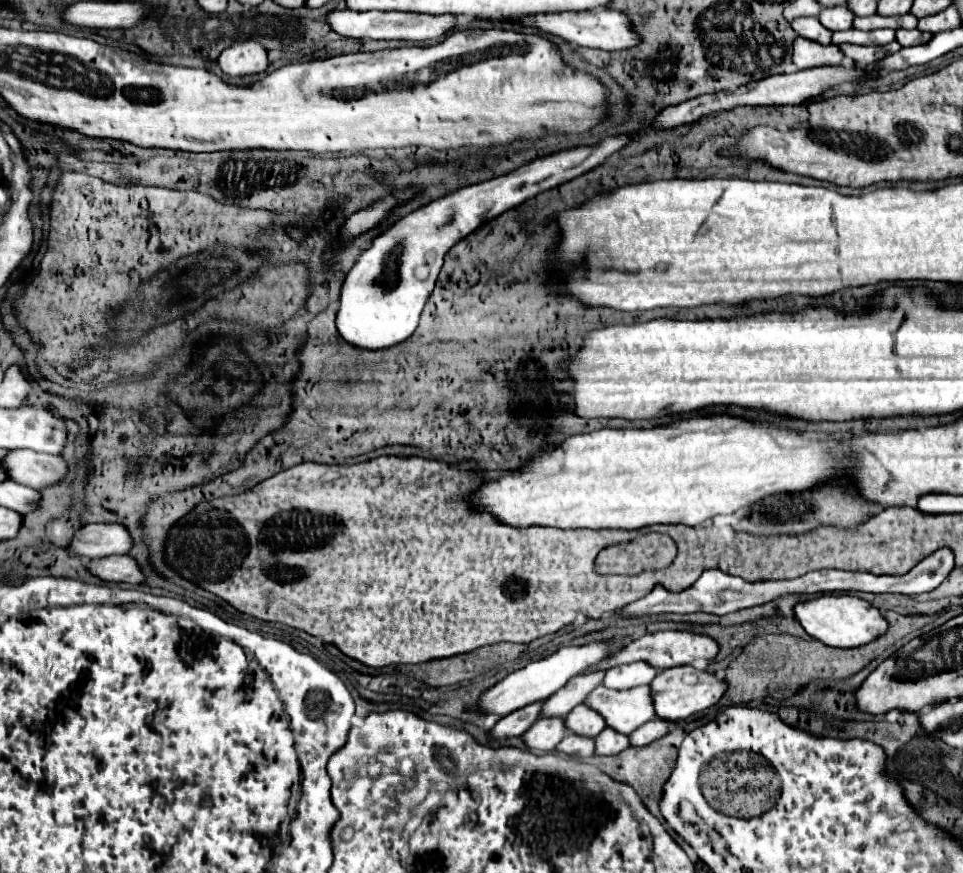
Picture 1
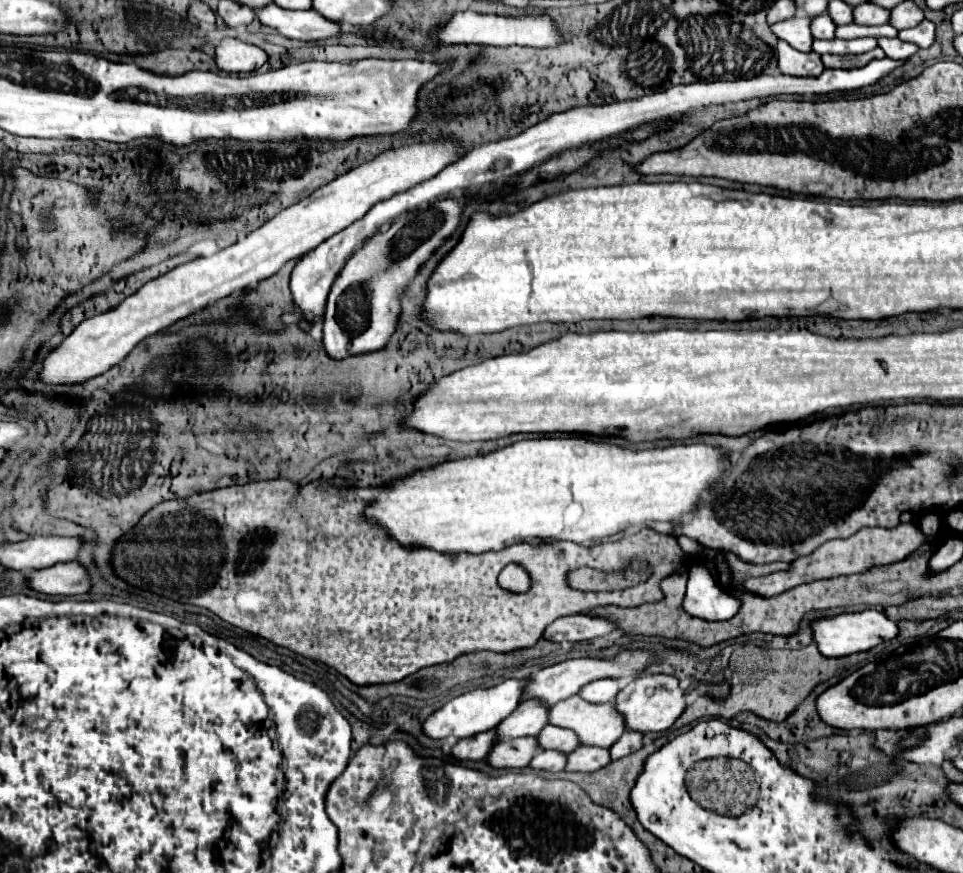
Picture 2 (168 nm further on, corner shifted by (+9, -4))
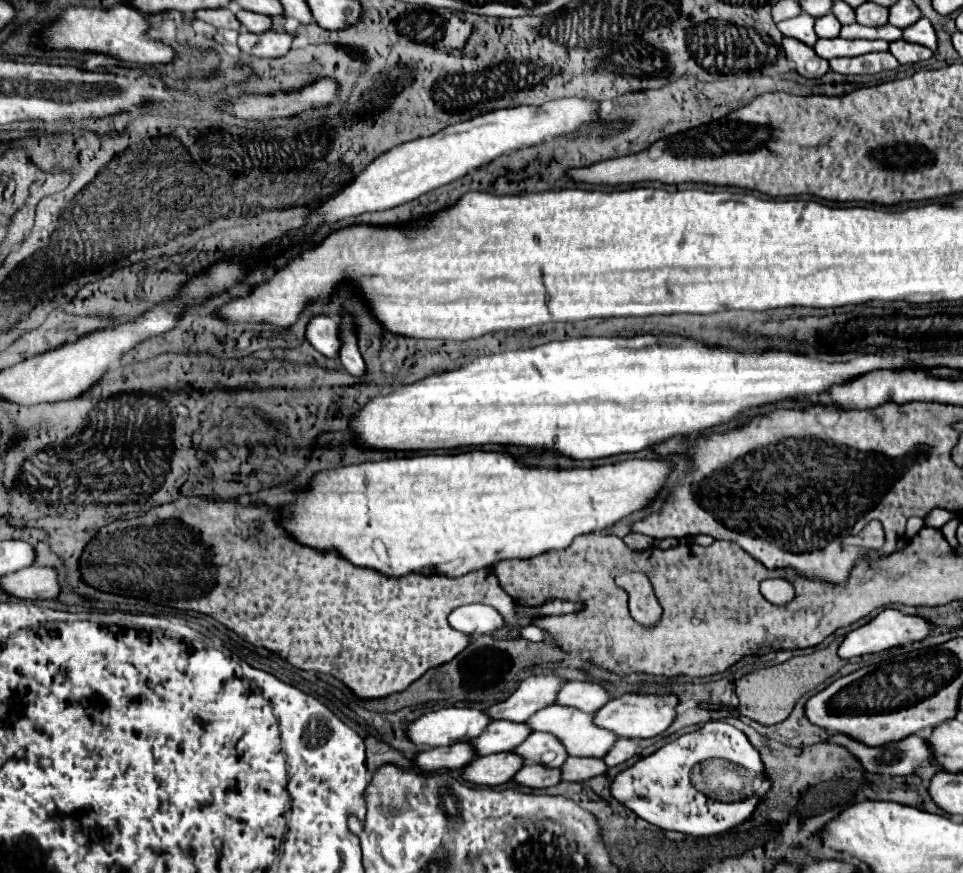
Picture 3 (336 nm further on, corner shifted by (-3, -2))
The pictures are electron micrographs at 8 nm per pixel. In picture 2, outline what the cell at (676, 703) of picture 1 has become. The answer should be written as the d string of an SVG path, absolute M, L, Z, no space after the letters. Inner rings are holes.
M646 674L634 678L626 688L616 696L616 710L624 716L626 726L638 732L662 732L668 730L680 714L686 710L686 690L680 688L676 676L666 674Z

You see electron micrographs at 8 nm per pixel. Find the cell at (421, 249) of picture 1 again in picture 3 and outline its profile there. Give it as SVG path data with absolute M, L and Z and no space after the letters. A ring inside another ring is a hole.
M344 316L342 324L340 324L340 338L342 338L340 364L352 376L364 376L366 364L364 364L364 358L360 356L360 352L358 352L358 340L356 340L356 332L354 332L354 324L352 324L350 316Z

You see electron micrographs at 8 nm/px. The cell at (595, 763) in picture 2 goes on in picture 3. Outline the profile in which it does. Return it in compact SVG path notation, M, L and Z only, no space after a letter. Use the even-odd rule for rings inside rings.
M568 758L562 764L562 780L582 782L582 780L590 780L606 770L608 768L602 762L602 758Z

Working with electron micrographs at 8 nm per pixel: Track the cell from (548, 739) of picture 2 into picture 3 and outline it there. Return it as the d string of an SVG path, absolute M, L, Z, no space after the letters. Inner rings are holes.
M532 732L512 752L518 754L524 764L546 764L548 768L560 768L568 758L564 746L546 732Z

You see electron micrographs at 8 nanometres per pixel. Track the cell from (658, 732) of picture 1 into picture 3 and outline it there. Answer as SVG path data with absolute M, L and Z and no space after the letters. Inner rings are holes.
M618 738L618 740L614 742L614 746L610 748L610 752L606 752L606 756L604 756L602 760L604 760L604 764L606 764L608 768L618 766L618 764L626 762L628 758L632 758L632 756L636 754L636 748L638 748L638 746L636 746L634 740Z

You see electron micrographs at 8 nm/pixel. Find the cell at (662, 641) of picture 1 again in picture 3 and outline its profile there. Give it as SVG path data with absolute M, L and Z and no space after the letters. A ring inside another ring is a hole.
M530 676L510 698L490 706L486 714L490 716L490 720L522 722L526 720L526 716L532 716L540 708L550 706L562 684L564 680L558 676Z

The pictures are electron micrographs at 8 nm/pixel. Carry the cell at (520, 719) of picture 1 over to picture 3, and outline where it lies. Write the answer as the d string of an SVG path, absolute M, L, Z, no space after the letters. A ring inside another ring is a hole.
M458 742L446 748L430 748L424 752L418 752L414 758L414 764L422 772L438 772L438 770L460 770L468 762L472 762L476 754L472 752L468 742Z

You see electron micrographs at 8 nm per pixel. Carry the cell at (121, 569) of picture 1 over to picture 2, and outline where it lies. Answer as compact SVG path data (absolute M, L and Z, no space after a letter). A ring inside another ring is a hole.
M60 562L50 568L34 570L28 576L28 586L42 594L84 594L92 588L90 572L80 562Z

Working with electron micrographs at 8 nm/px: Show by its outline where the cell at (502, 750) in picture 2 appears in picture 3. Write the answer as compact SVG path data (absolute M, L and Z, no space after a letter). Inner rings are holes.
M502 752L474 758L468 766L460 770L462 780L476 786L500 786L514 778L514 774L524 766L524 760L518 754Z

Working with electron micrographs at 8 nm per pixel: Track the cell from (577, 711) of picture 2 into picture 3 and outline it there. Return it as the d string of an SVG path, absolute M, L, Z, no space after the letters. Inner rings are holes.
M548 706L542 708L540 712L536 712L534 716L530 716L526 720L526 724L530 726L532 732L548 732L552 736L556 736L562 746L566 748L568 756L582 756L582 758L602 758L610 746L616 742L616 736L604 728L594 726L592 722L594 714L586 714L580 712L576 708L564 708L564 706Z

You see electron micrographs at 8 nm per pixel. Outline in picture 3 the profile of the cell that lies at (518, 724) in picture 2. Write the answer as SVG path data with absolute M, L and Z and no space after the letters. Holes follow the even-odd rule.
M490 722L486 732L482 736L476 736L474 740L468 740L470 746L474 748L476 756L488 756L488 754L498 754L498 752L510 752L516 748L526 736L530 734L530 728L526 728L524 722Z

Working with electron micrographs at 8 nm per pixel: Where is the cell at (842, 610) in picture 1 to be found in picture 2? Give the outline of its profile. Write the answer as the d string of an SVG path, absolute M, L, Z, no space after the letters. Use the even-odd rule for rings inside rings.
M878 610L846 612L846 614L838 614L838 616L830 616L830 618L820 618L820 620L814 620L810 624L810 628L814 634L814 642L818 644L818 650L830 658L840 658L840 656L870 650L876 644L880 644L884 640L892 640L898 634L898 626Z

